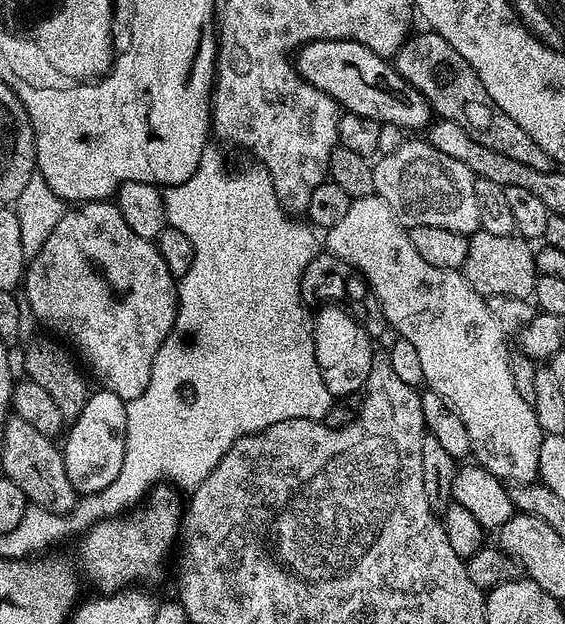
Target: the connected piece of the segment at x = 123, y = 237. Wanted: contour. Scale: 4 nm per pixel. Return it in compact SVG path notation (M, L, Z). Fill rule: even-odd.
M85 202L70 207L43 244L36 257L28 261L23 277L23 299L30 303L38 325L66 336L81 351L80 359L89 363L102 389L119 394L123 401L134 400L151 382L151 366L159 346L167 338L177 317L178 281L167 270L156 243L139 238L113 202Z

